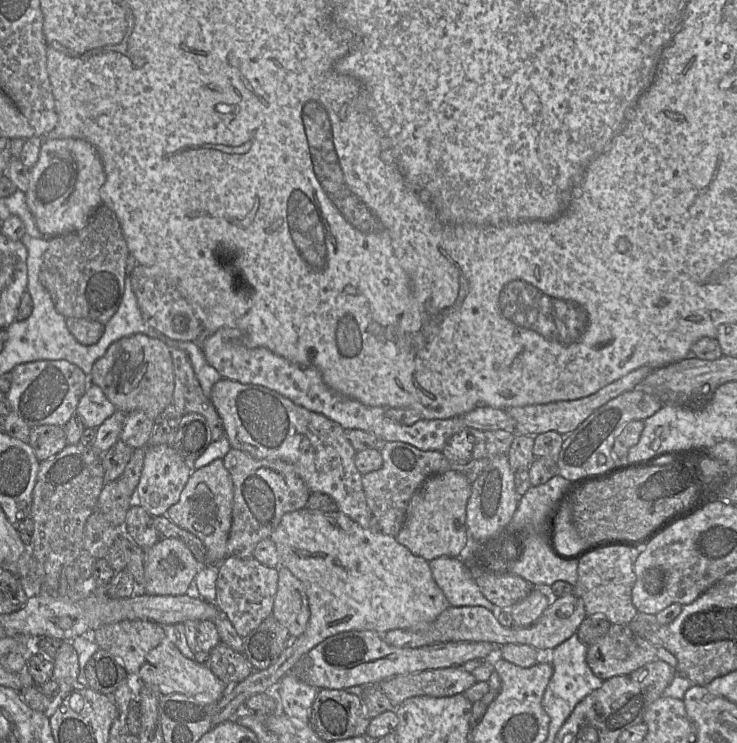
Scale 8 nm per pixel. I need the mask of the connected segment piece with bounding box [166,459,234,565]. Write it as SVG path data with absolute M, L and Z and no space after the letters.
M222 459L194 469L183 488L179 501L172 505L166 516L179 527L198 537L206 549L206 563L220 565L228 556L227 541L232 525L234 499L233 481Z

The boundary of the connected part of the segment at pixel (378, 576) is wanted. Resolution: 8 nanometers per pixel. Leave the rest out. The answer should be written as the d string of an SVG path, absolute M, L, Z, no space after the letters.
M303 508L286 513L272 532L270 539L275 543L281 558L281 566L298 578L308 597L310 618L305 632L295 638L267 669L253 671L243 681L227 686L223 697L213 706L212 727L225 721L236 720L235 713L253 695L269 692L296 663L328 637L346 631L370 630L384 635L389 630L409 629L418 624L433 622L451 605L435 582L429 562L412 554L393 536L365 529L340 511L322 512Z

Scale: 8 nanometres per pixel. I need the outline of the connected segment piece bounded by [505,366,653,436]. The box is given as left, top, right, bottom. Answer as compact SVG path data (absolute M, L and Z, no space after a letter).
M642 366L604 386L594 394L577 400L564 400L546 404L515 406L509 407L505 411L516 421L517 427L516 433L514 434L536 436L548 431L555 431L560 435L565 436L574 431L596 409L620 394L633 390L635 386L641 383L652 371L653 369L651 367Z

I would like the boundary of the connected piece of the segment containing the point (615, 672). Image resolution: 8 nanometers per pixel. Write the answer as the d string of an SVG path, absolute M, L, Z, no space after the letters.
M612 624L603 637L588 646L586 655L592 672L603 682L629 674L656 659L657 647L626 624Z

